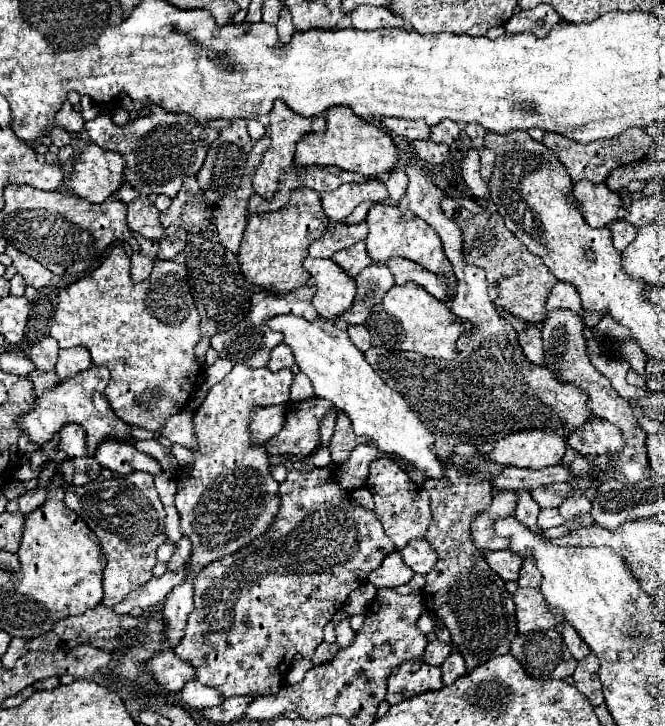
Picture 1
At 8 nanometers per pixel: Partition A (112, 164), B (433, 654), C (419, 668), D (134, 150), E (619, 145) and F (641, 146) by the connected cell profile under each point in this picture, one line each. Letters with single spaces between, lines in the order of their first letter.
A
B
C
D
E F

